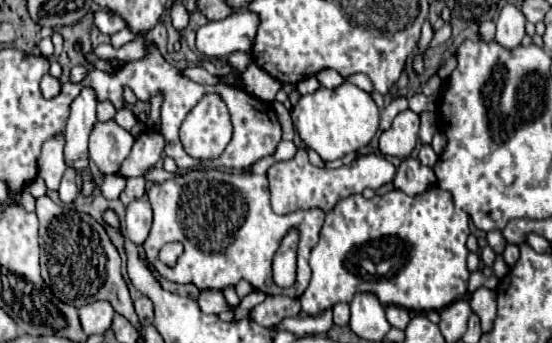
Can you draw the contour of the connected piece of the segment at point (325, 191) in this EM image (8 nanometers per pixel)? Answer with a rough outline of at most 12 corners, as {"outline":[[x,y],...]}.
{"outline":[[303,149],[269,167],[271,207],[285,215],[393,181],[371,153],[319,169]]}

